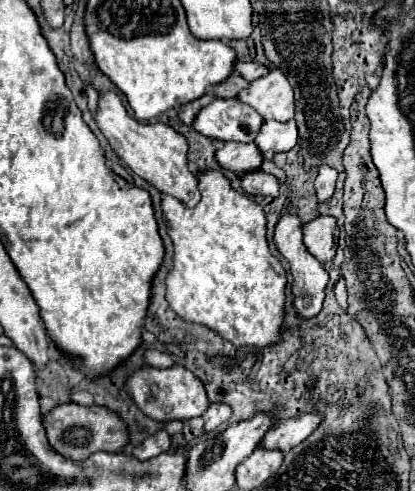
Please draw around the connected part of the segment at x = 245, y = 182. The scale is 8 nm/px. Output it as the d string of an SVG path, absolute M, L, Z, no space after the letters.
M262 169L242 175L240 185L248 195L272 195L272 197L276 197L280 191L278 179L270 173L264 173Z

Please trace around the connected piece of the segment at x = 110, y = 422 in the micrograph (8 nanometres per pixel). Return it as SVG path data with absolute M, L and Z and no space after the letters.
M78 403L58 405L44 415L44 429L52 449L72 461L84 461L96 451L118 453L128 443L126 425L118 419L118 415L114 415L114 411L98 405L92 407L84 407Z

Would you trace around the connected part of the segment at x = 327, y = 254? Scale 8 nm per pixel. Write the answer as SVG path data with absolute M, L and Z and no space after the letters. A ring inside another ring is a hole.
M316 217L304 227L304 245L306 249L320 261L326 263L336 255L334 235L336 235L336 219L334 217Z

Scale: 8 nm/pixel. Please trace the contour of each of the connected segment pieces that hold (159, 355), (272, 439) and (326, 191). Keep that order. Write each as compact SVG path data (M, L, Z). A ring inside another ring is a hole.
M148 349L148 351L145 351L144 360L148 365L161 369L169 368L174 364L172 358L168 354L155 349Z
M306 413L302 417L276 421L276 425L266 431L266 437L262 439L260 447L262 449L280 449L282 453L286 453L294 445L302 443L318 427L320 419L322 417L316 413Z
M322 165L320 167L320 173L316 177L316 195L318 195L318 203L326 203L332 193L334 193L334 185L336 185L336 179L338 179L338 173L336 169L328 167L328 165Z

